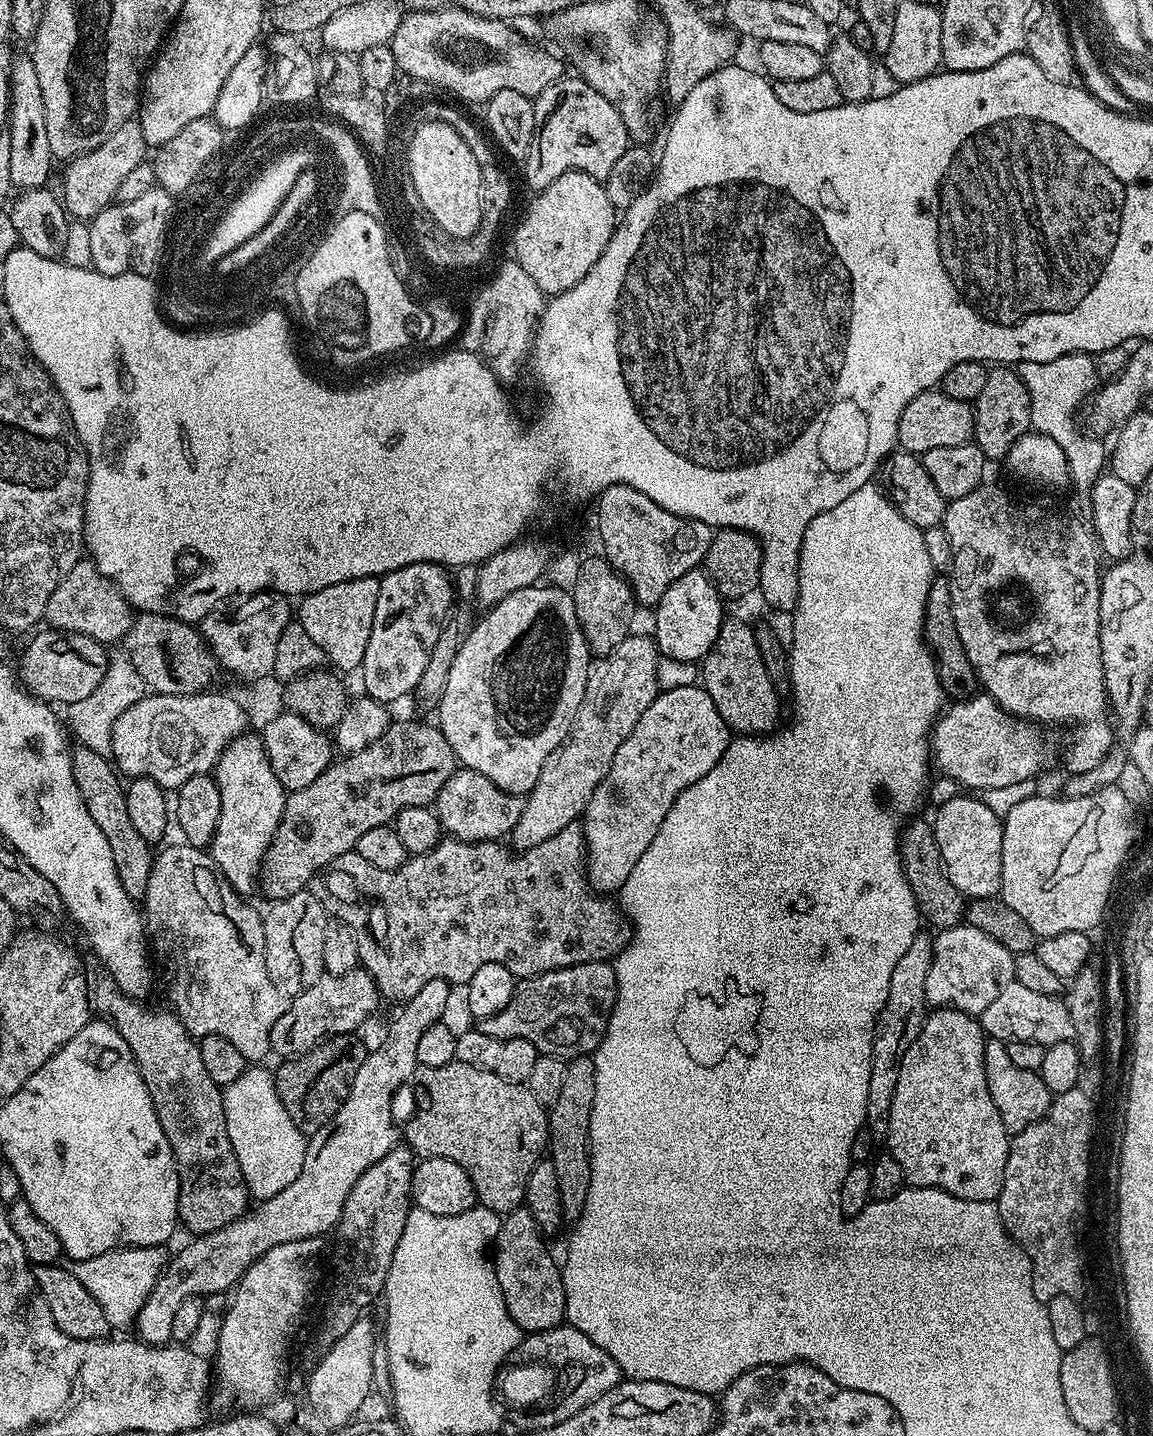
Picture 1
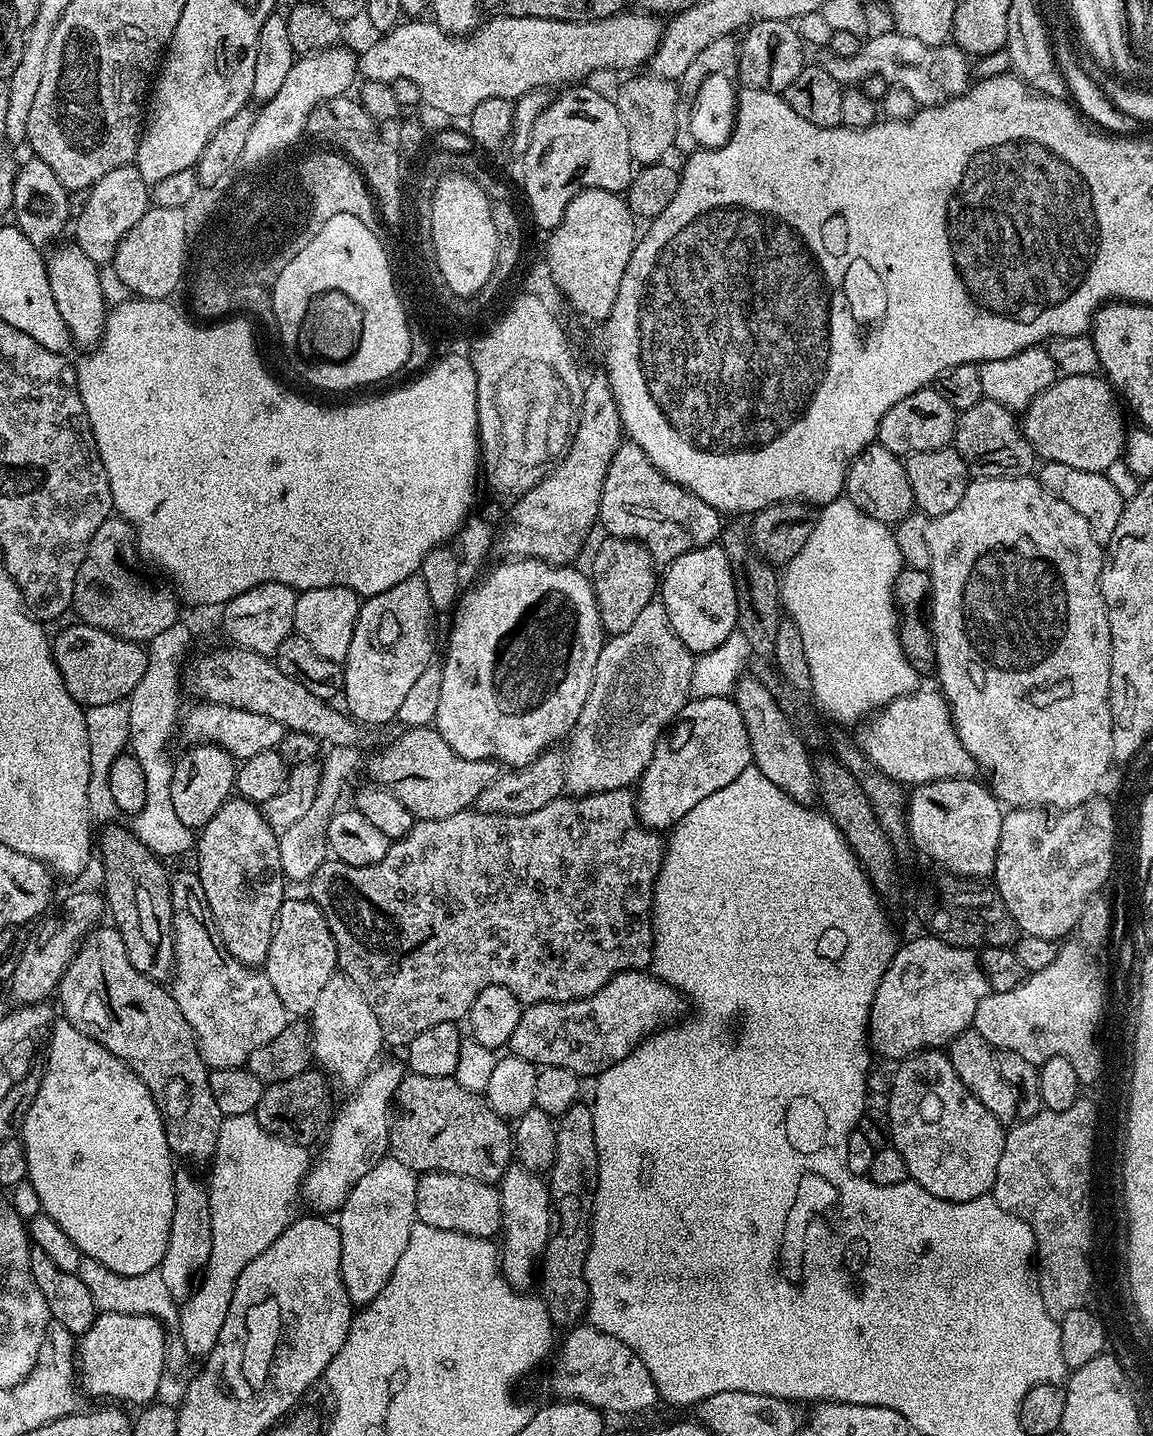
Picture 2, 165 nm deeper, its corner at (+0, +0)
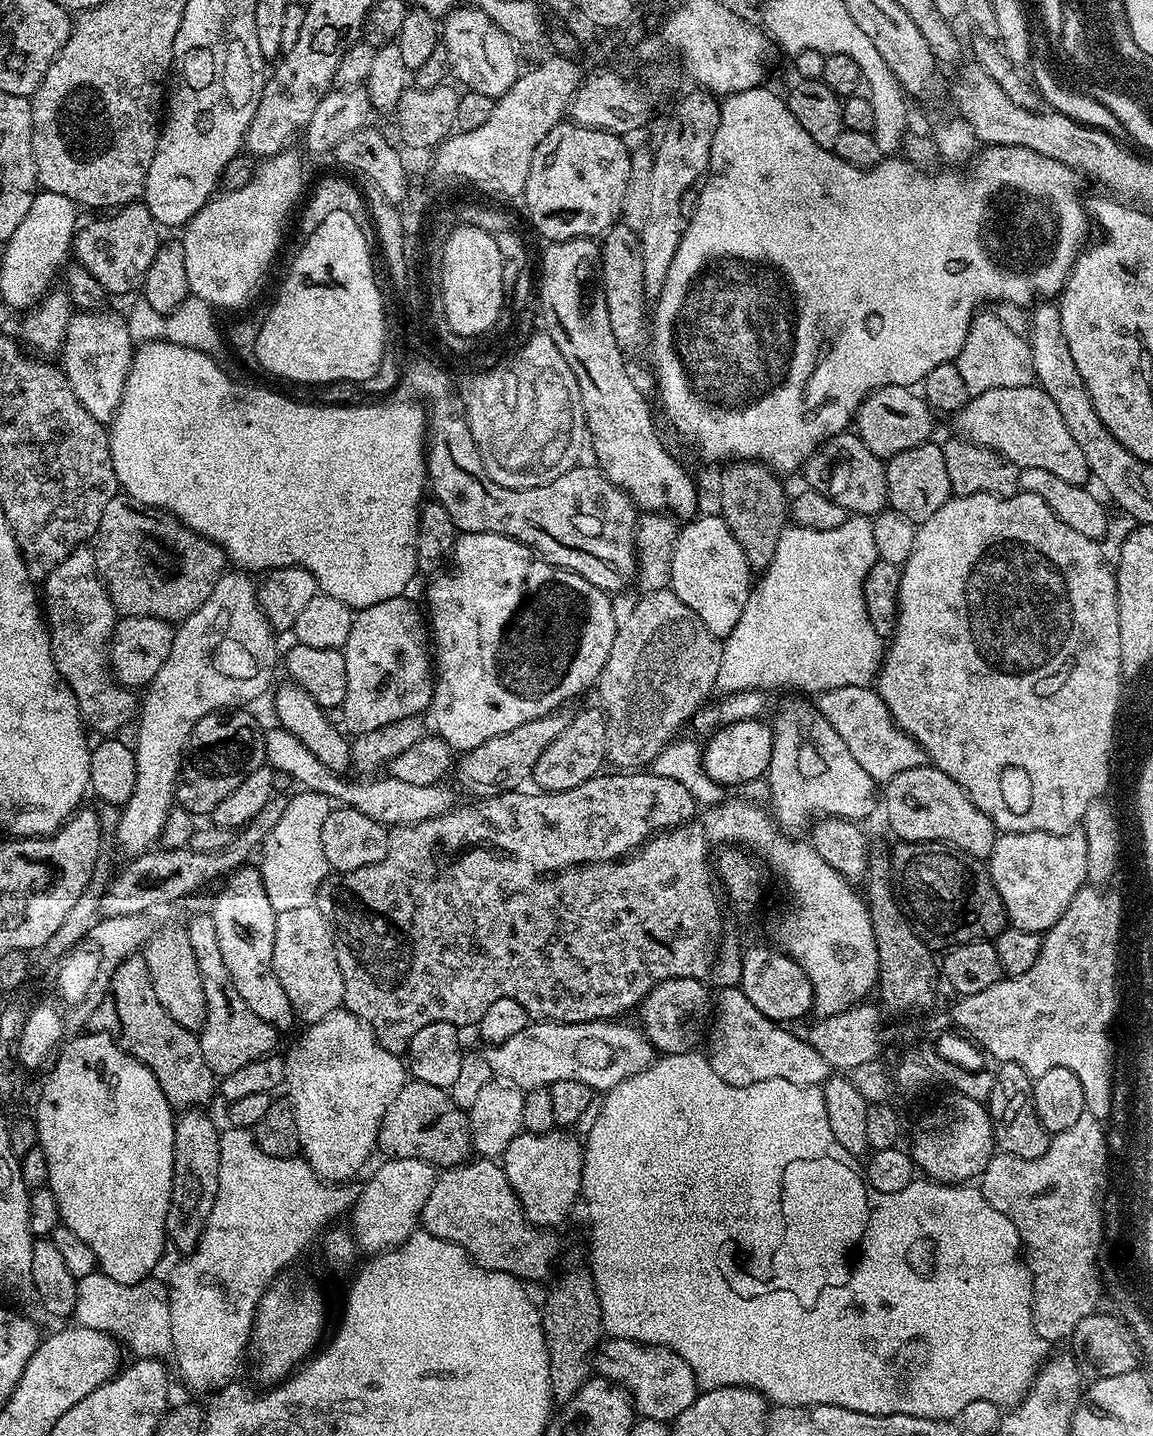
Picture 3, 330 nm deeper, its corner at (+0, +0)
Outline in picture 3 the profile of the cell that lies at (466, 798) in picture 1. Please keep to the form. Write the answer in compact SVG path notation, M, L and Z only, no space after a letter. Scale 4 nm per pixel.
M593 706L584 708L573 715L570 726L554 738L550 746L542 752L542 758L538 758L538 766L534 766L531 783L542 792L565 792L574 790L574 786L582 786L591 776L605 767L608 758L608 717L605 716L603 708Z

